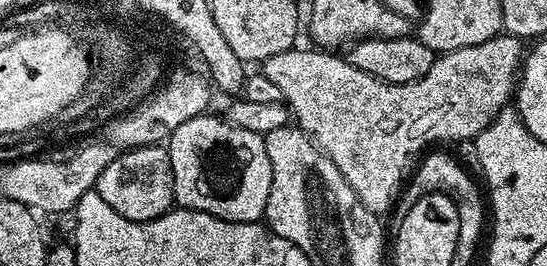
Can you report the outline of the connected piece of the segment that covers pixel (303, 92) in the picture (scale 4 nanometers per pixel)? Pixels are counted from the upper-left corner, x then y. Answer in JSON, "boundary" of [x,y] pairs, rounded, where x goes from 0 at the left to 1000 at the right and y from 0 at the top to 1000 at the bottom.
{"boundary":[[[914,132],[878,169],[843,177],[826,199],[797,211],[792,252],[784,252],[768,305],[715,320],[645,252],[640,222],[618,195],[592,192],[581,177],[547,180],[534,177],[484,222],[477,237],[477,271],[484,297],[503,316],[506,342],[514,342],[537,451],[539,440],[547,451],[541,455],[545,481],[581,545],[609,628],[631,658],[631,688],[645,703],[664,774],[687,808],[702,808],[715,782],[724,782],[770,579],[788,553],[779,545],[793,530],[834,538],[868,519],[898,470],[918,410],[929,406],[941,361],[960,211],[960,169],[951,143]]]}

